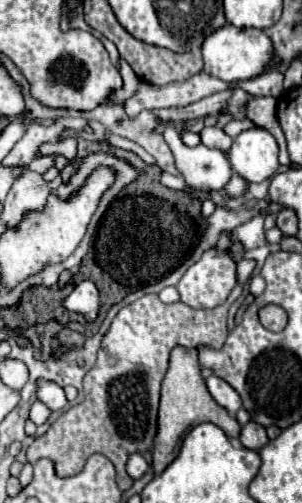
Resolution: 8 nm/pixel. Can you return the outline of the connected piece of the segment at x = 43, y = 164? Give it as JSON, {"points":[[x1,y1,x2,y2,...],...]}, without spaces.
{"points":[[39,155,39,157,31,163,31,169,43,175,43,173,47,173,53,165,55,165,55,155]]}

